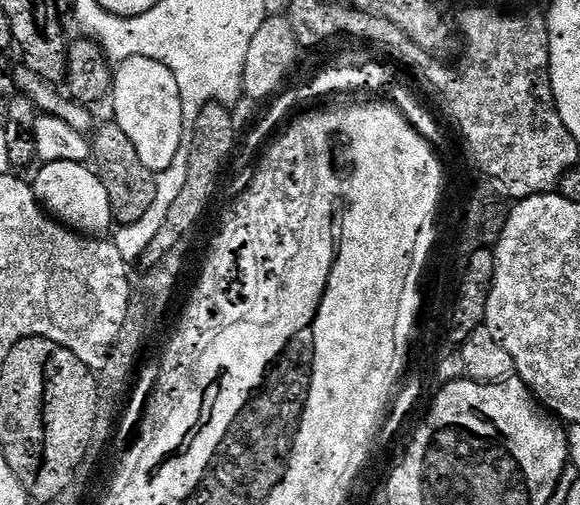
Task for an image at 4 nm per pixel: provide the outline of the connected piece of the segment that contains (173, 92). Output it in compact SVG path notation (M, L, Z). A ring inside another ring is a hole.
M131 56L116 63L113 70L112 100L112 117L131 143L135 144L143 164L154 172L170 167L183 135L183 100L179 96L179 84L175 84L171 68L147 56Z

